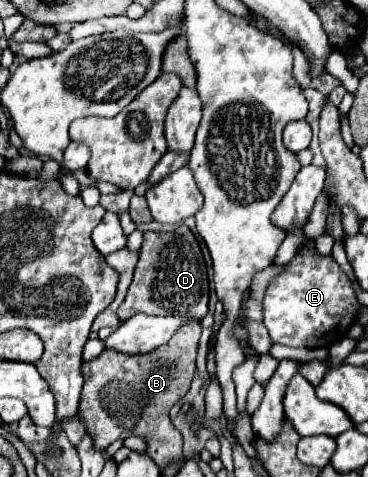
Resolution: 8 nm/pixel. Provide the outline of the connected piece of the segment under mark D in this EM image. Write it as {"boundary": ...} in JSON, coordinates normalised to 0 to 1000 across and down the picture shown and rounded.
{"boundary":[[[489,472],[473,484],[429,488],[397,484],[391,514],[380,522],[380,547],[364,564],[359,597],[342,614],[342,627],[321,644],[326,673],[370,656],[402,660],[489,660],[516,669],[554,669],[565,656],[565,577],[549,526],[533,497],[505,472]]]}

